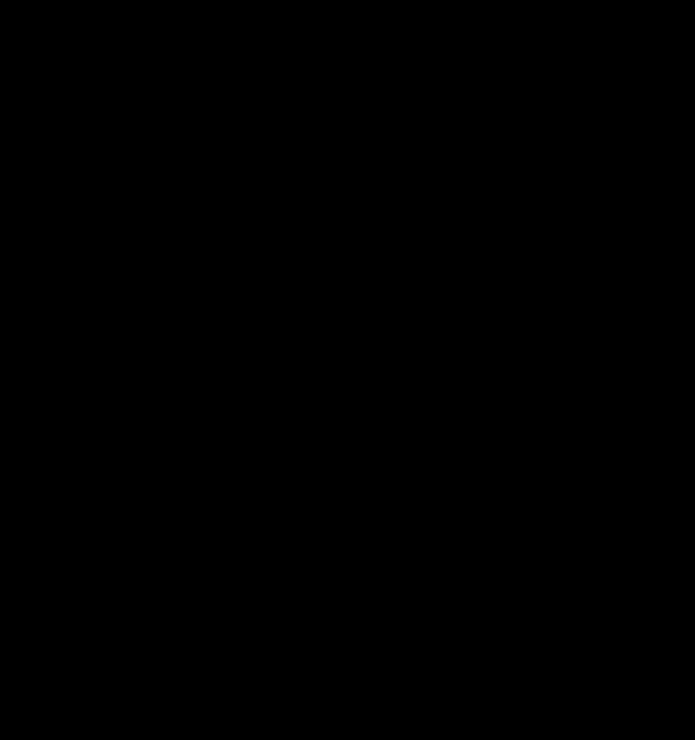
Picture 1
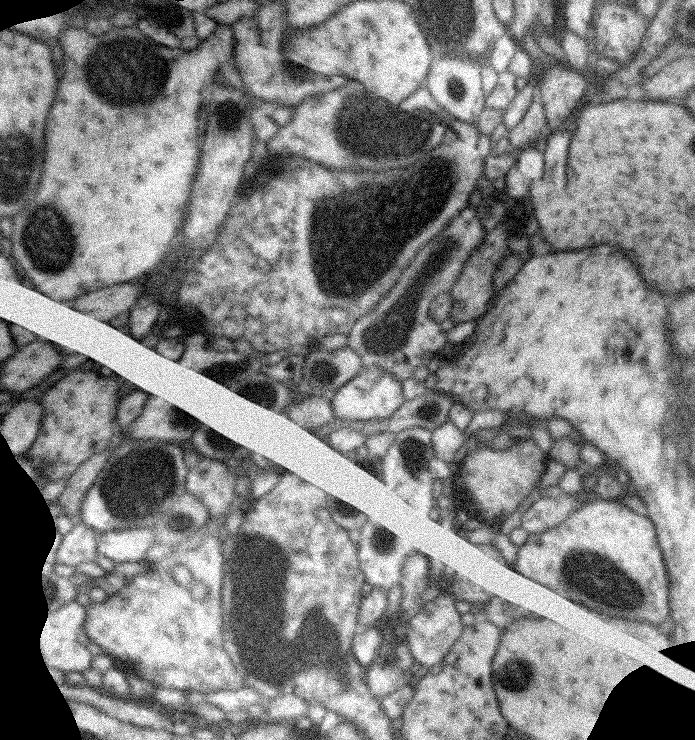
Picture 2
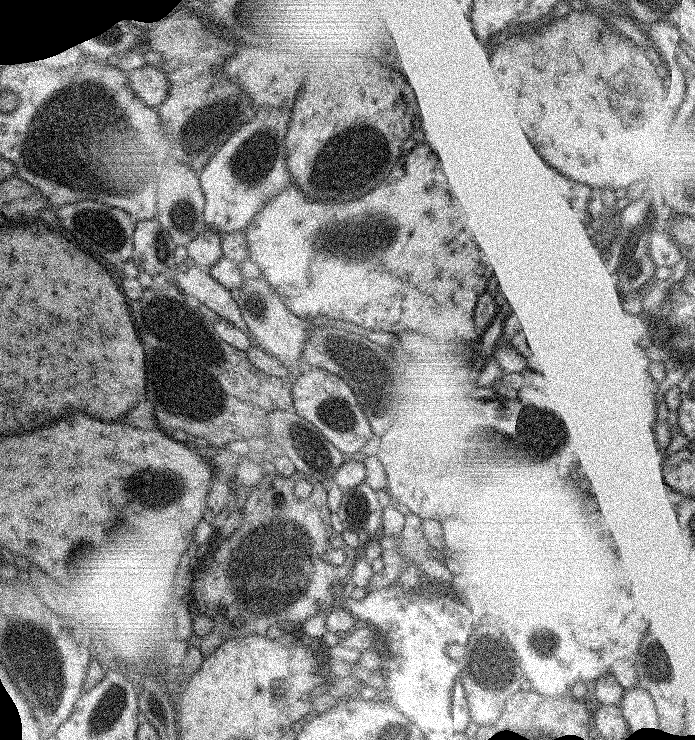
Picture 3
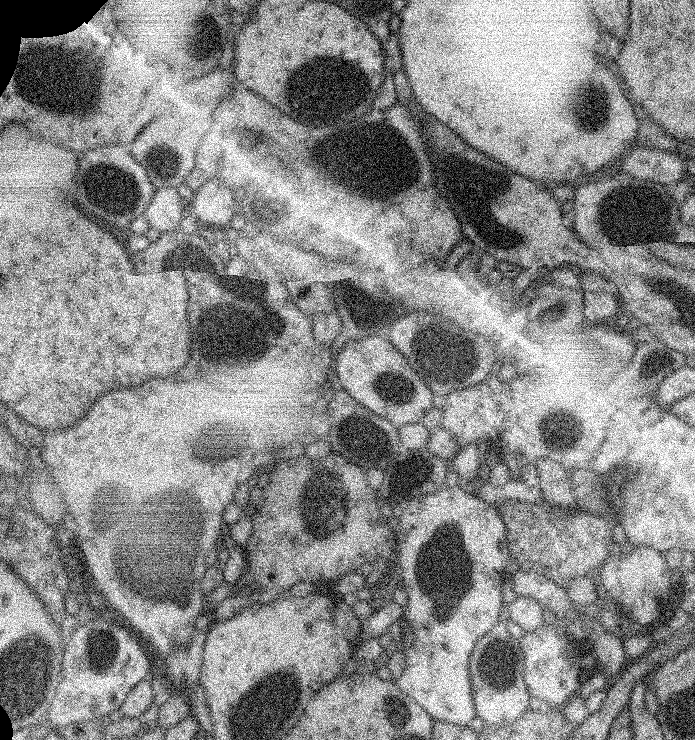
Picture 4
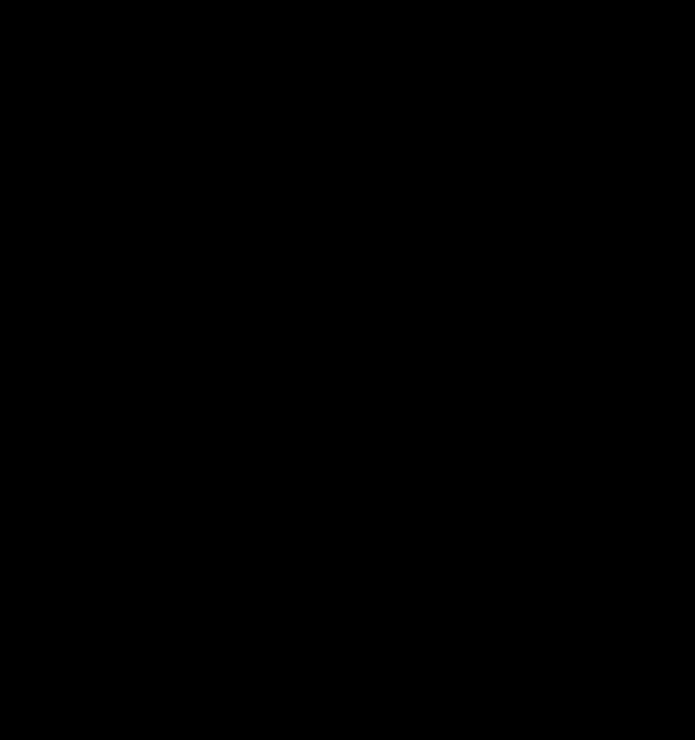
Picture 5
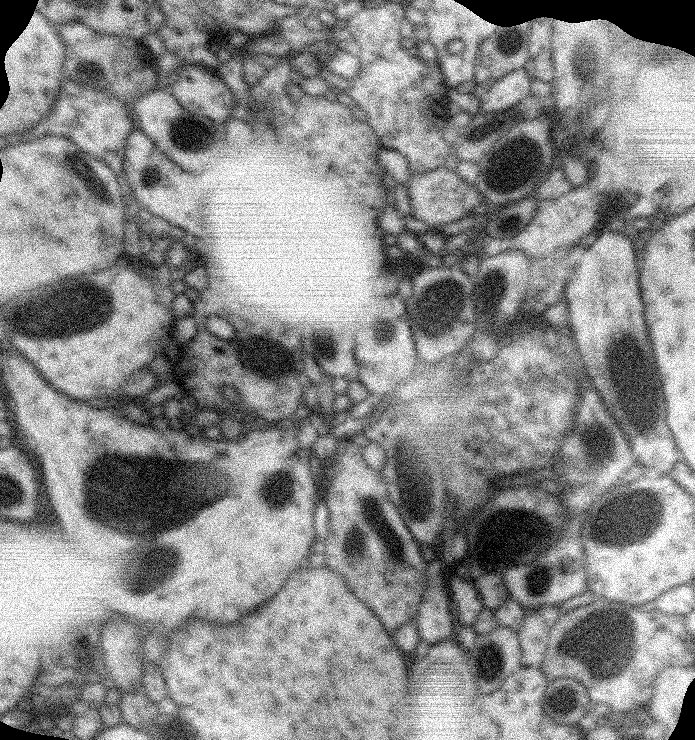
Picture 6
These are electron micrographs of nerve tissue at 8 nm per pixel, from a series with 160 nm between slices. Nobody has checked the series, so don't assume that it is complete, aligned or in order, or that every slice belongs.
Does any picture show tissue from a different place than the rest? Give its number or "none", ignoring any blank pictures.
none

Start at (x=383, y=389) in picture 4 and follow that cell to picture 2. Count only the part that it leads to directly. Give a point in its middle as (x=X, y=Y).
(x=374, y=395)

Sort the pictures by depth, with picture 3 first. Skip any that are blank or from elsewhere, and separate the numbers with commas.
3, 4, 6, 2

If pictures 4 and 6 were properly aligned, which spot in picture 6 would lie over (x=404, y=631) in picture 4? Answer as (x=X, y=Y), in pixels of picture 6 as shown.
(x=173, y=229)

